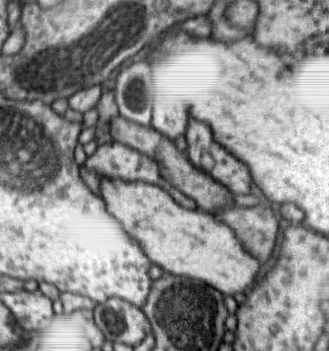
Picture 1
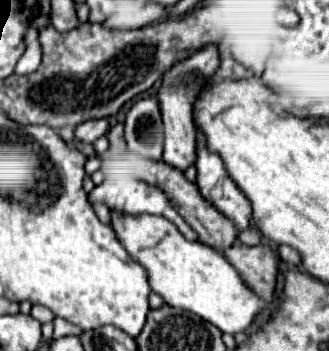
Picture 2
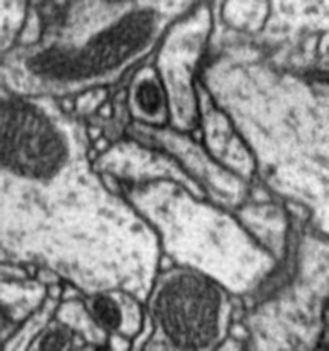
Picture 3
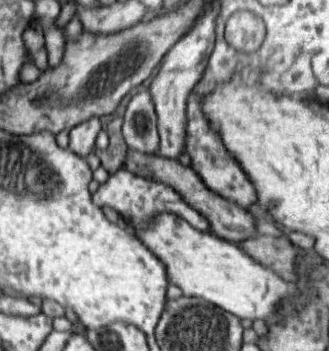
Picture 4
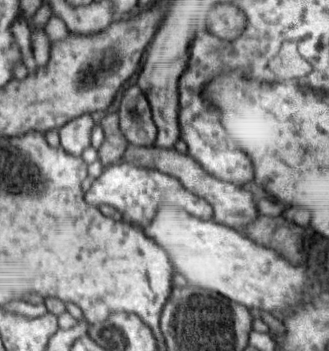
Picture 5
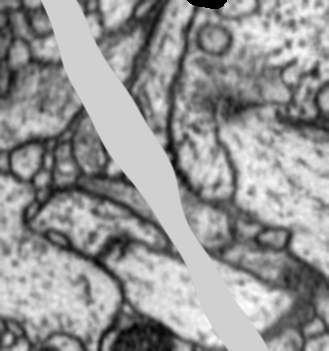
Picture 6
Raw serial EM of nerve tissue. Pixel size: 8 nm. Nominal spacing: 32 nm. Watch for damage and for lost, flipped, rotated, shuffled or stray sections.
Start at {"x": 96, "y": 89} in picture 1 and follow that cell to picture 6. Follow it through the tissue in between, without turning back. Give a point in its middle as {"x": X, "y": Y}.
{"x": 25, "y": 161}

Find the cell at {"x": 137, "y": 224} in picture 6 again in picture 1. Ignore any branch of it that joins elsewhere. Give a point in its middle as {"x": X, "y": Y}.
{"x": 113, "y": 161}

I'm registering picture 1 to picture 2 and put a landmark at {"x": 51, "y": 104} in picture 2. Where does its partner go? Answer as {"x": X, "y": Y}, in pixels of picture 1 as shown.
{"x": 41, "y": 82}

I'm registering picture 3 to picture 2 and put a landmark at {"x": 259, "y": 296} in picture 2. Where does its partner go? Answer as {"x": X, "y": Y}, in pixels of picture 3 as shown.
{"x": 266, "y": 254}

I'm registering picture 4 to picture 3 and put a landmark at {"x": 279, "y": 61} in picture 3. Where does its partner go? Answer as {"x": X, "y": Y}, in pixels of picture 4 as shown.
{"x": 274, "y": 84}

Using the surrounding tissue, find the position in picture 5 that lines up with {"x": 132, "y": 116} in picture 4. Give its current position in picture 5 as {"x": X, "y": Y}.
{"x": 126, "y": 110}

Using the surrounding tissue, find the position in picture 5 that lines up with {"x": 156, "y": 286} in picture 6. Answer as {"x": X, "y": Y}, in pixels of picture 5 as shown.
{"x": 210, "y": 255}

